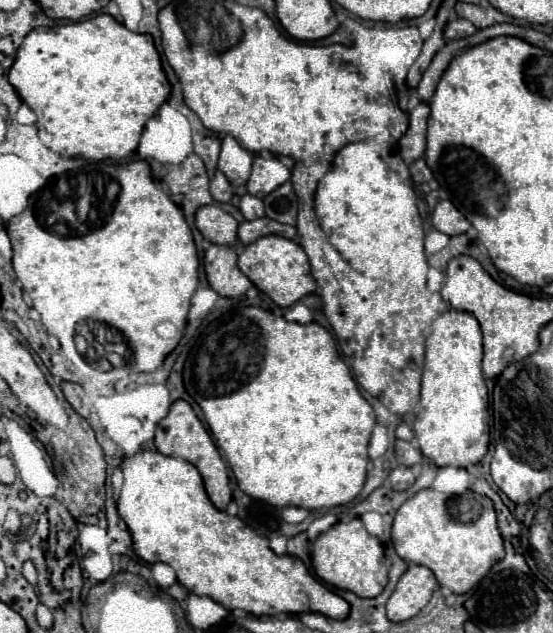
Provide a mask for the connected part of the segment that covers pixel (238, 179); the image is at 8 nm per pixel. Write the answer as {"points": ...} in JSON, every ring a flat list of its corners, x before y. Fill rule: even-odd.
{"points":[[226,135,222,139,220,147,220,157,218,157,218,169,226,175,226,179,236,187,244,185,246,179,250,177,250,167,252,167,252,153,244,149,232,135]]}

